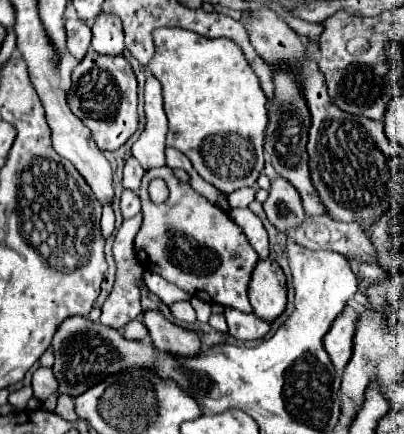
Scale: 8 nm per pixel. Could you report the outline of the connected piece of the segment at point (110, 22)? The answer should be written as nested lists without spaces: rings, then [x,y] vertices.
[[[100,13],[92,25],[92,47],[102,55],[120,55],[124,51],[122,21],[112,13]]]

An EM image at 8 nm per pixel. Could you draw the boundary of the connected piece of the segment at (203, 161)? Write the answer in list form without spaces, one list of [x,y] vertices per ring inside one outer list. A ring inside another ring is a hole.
[[[156,29],[152,37],[156,53],[146,69],[162,85],[164,111],[168,117],[166,145],[180,149],[204,181],[228,195],[242,187],[254,187],[258,175],[264,171],[262,145],[268,127],[268,111],[258,77],[246,61],[242,49],[230,39],[206,39],[186,29]]]

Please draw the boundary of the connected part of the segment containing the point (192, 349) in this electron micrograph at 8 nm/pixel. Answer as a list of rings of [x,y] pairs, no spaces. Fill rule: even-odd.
[[[146,311],[144,325],[148,327],[154,347],[162,353],[174,357],[196,357],[202,351],[202,343],[194,331],[170,323],[160,311]]]

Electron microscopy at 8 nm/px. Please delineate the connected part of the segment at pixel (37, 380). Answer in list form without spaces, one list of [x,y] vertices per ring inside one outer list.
[[[39,367],[32,375],[33,394],[41,401],[58,391],[58,381],[51,368]]]

